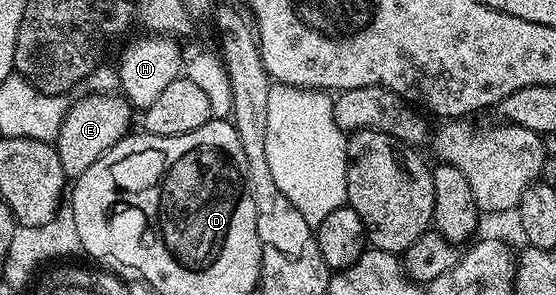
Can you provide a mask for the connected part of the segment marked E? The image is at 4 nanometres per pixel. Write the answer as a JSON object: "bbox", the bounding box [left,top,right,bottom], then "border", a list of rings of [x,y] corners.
{"bbox":[55,94,132,173],"border":[[[91,94],[69,107],[67,115],[60,124],[55,147],[60,154],[60,162],[67,172],[73,168],[78,173],[98,160],[107,150],[130,131],[132,105],[122,95]]]}

